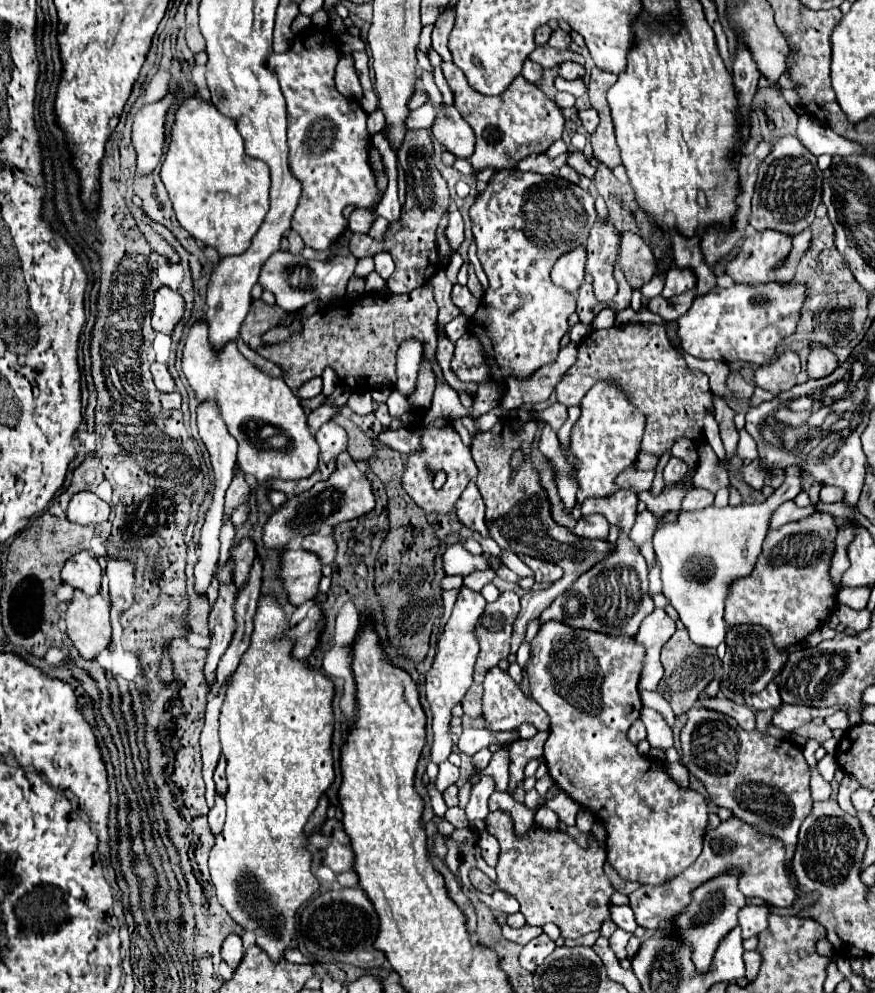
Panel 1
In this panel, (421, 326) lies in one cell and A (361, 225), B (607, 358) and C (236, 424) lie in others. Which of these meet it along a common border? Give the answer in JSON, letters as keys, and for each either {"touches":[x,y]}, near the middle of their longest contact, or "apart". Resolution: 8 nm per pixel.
{"A":"apart","B":"apart","C":{"touches":[288,385]}}

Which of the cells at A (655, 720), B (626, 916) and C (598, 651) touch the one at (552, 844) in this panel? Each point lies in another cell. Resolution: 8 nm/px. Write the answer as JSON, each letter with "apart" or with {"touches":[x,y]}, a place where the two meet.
{"A":"apart","B":{"touches":[610,911]},"C":{"touches":[606,853]}}

